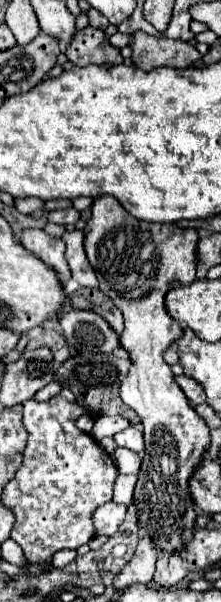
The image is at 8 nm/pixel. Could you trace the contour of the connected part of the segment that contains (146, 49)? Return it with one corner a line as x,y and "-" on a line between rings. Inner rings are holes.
144,31
132,33
130,49
132,49
132,63
144,71
152,71
156,67
186,69
192,67
202,57
198,49
190,43
152,37

